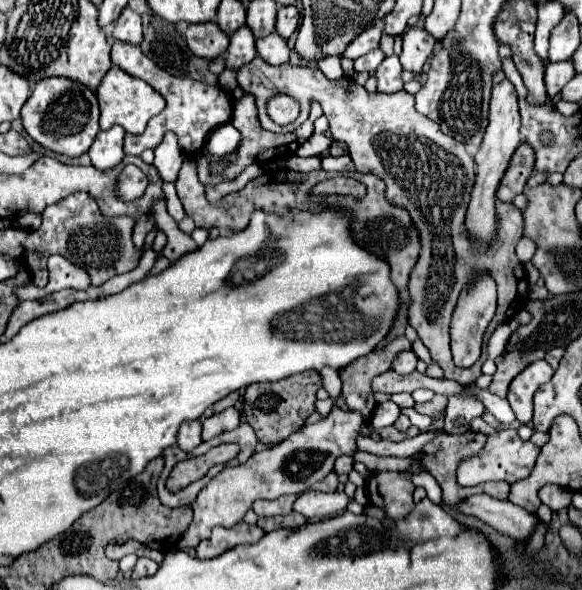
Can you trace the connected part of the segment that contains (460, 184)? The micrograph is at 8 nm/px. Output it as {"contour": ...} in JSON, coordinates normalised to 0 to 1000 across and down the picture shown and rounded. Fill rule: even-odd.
{"contour":[[[436,97],[409,120],[409,141],[423,158],[433,158],[440,164],[450,215],[474,225],[495,225],[515,215],[531,198],[531,171],[543,168],[567,208],[570,236],[598,246],[598,259],[612,280],[612,290],[653,300],[663,310],[663,337],[704,361],[711,385],[718,385],[725,412],[718,446],[711,449],[701,480],[701,493],[708,500],[708,517],[701,524],[704,551],[722,568],[725,581],[739,592],[742,608],[763,625],[766,642],[780,642],[797,653],[818,646],[828,636],[825,622],[838,602],[837,581],[830,580],[826,603],[808,625],[784,622],[773,602],[773,534],[794,493],[794,473],[811,476],[821,463],[835,463],[849,473],[856,498],[852,531],[830,576],[840,576],[852,551],[880,541],[904,517],[904,463],[883,425],[890,405],[900,395],[897,358],[880,344],[864,344],[854,337],[851,351],[856,388],[849,412],[835,415],[804,405],[797,364],[814,314],[814,273],[790,239],[763,229],[753,208],[732,202],[729,195],[718,195],[718,188],[711,185],[711,161],[698,154],[674,161],[632,158],[601,131],[567,137],[553,120],[533,117],[526,110],[488,107],[464,114],[447,97]],[[478,158],[498,161],[515,175],[517,188],[510,205],[495,212],[467,208],[457,192],[457,175]]]}

